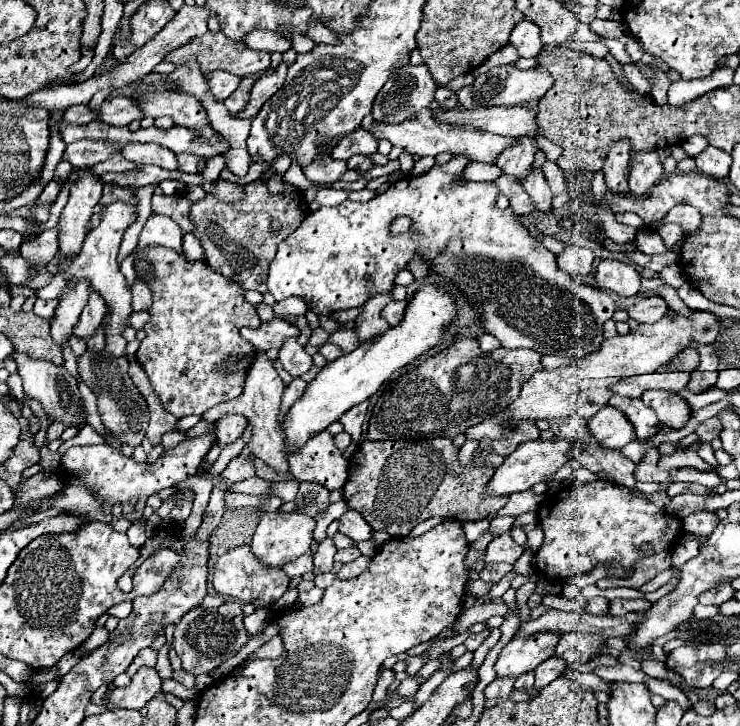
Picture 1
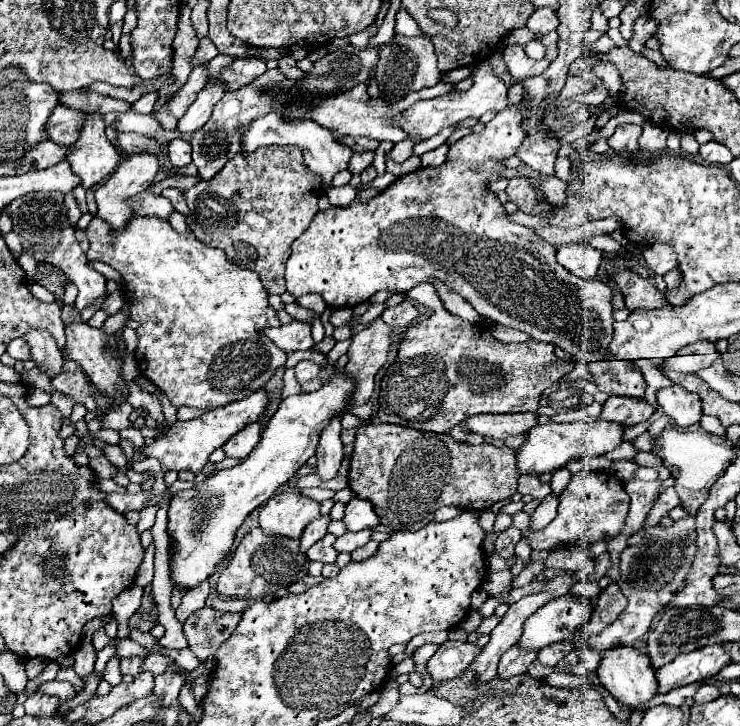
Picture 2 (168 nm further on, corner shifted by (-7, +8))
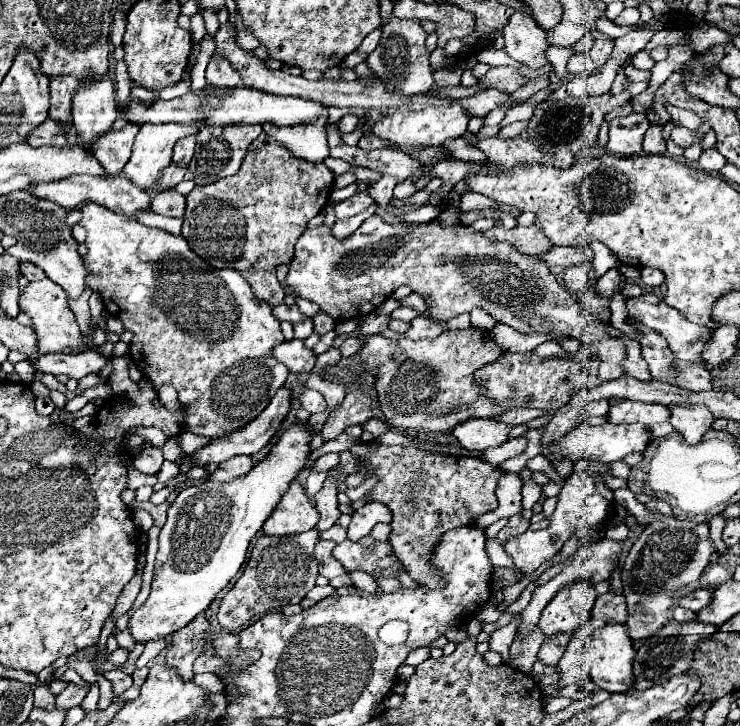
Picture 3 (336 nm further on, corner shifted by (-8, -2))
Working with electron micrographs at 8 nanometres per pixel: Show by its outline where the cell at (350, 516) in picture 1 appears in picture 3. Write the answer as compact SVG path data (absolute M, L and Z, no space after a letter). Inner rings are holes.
M367 502L363 508L359 508L353 516L351 516L351 524L347 528L347 538L357 542L363 536L367 536L371 532L371 528L379 522L391 522L391 512L385 504L381 502Z

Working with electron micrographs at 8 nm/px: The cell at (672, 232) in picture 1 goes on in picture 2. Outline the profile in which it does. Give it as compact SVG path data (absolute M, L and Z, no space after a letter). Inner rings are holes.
M662 242L662 244L652 244L644 250L644 262L646 266L658 274L658 276L664 276L668 270L672 270L674 266L678 266L678 258L676 258L676 252L672 248L672 244L668 242Z

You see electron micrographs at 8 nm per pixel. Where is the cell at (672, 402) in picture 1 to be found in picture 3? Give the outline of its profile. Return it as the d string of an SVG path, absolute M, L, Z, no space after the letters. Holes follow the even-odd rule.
M673 404L673 406L669 406L669 410L671 410L669 422L673 424L673 428L677 432L683 434L685 442L689 442L689 444L701 442L703 434L711 428L711 424L715 420L715 416L709 412L709 408L697 406L697 404Z

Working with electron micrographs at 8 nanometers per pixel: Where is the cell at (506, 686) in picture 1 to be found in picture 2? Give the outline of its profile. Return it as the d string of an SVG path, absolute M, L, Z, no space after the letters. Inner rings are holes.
M512 646L500 660L498 666L498 678L500 680L510 680L514 676L520 676L528 670L528 666L532 664L532 660L536 658L536 652L524 652L524 650L516 650L516 646Z

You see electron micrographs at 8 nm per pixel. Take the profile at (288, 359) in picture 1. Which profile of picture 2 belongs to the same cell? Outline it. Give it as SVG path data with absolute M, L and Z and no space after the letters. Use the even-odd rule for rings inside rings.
M300 360L294 366L294 370L296 370L296 380L302 384L302 382L308 382L308 380L316 378L318 372L320 372L320 366L316 362L312 362L312 360Z

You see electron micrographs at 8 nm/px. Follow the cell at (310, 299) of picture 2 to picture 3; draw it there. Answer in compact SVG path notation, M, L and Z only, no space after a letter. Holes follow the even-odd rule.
M325 312L313 316L313 324L315 324L315 332L317 332L319 336L323 336L323 334L327 334L329 330L335 328L335 320L333 320L331 316L325 316Z

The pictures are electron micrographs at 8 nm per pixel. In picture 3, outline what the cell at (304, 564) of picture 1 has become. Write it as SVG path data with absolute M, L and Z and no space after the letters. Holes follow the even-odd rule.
M327 476L327 480L323 482L323 488L315 494L315 506L317 506L319 514L321 514L321 518L317 522L319 532L325 532L327 528L331 528L337 522L337 518L341 516L339 504L337 504L337 492L339 490L337 490L335 478Z

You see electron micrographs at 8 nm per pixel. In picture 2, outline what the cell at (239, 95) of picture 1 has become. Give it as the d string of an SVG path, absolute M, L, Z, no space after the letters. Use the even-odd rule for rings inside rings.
M244 58L244 60L234 60L224 74L220 74L220 80L226 84L228 90L240 90L242 86L250 84L254 78L266 72L266 62L264 60L254 60L254 58Z

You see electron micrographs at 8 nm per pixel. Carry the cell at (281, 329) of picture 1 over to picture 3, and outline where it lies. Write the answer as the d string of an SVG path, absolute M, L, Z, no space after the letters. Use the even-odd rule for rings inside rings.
M291 340L291 342L283 342L283 344L275 346L273 356L277 362L285 364L289 368L289 372L293 372L293 374L313 370L315 360L317 360L313 350L309 350L303 344L303 340Z

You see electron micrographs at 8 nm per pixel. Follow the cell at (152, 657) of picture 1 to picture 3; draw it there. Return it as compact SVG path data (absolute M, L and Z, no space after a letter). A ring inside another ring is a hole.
M109 670L109 672L103 672L103 676L113 684L113 694L115 696L121 696L131 684L133 684L133 678L127 676L123 670Z

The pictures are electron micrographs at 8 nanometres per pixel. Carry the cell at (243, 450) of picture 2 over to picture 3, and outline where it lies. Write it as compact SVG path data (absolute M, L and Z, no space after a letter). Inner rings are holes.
M233 456L233 458L221 462L219 468L209 476L209 480L213 480L213 482L231 482L235 478L245 476L251 468L253 468L251 456Z

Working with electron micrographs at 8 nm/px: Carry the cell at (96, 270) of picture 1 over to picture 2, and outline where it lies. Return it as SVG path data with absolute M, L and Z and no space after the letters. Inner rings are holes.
M132 154L126 160L122 160L122 164L116 168L116 172L110 176L110 180L106 180L94 194L96 194L96 204L98 204L98 214L100 218L104 218L110 226L112 236L116 238L116 234L124 234L124 230L128 228L130 218L134 216L132 206L128 204L132 196L144 192L150 184L154 184L156 172L160 168L160 162L154 154Z

